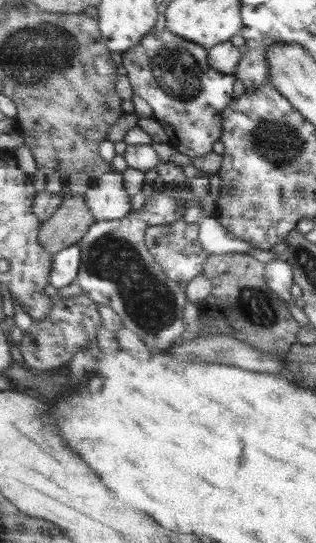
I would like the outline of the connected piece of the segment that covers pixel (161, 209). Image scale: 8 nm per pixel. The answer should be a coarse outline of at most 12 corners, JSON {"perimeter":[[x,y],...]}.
{"perimeter":[[163,193],[96,221],[76,280],[146,346],[186,332],[184,285],[145,244],[183,219]]}

